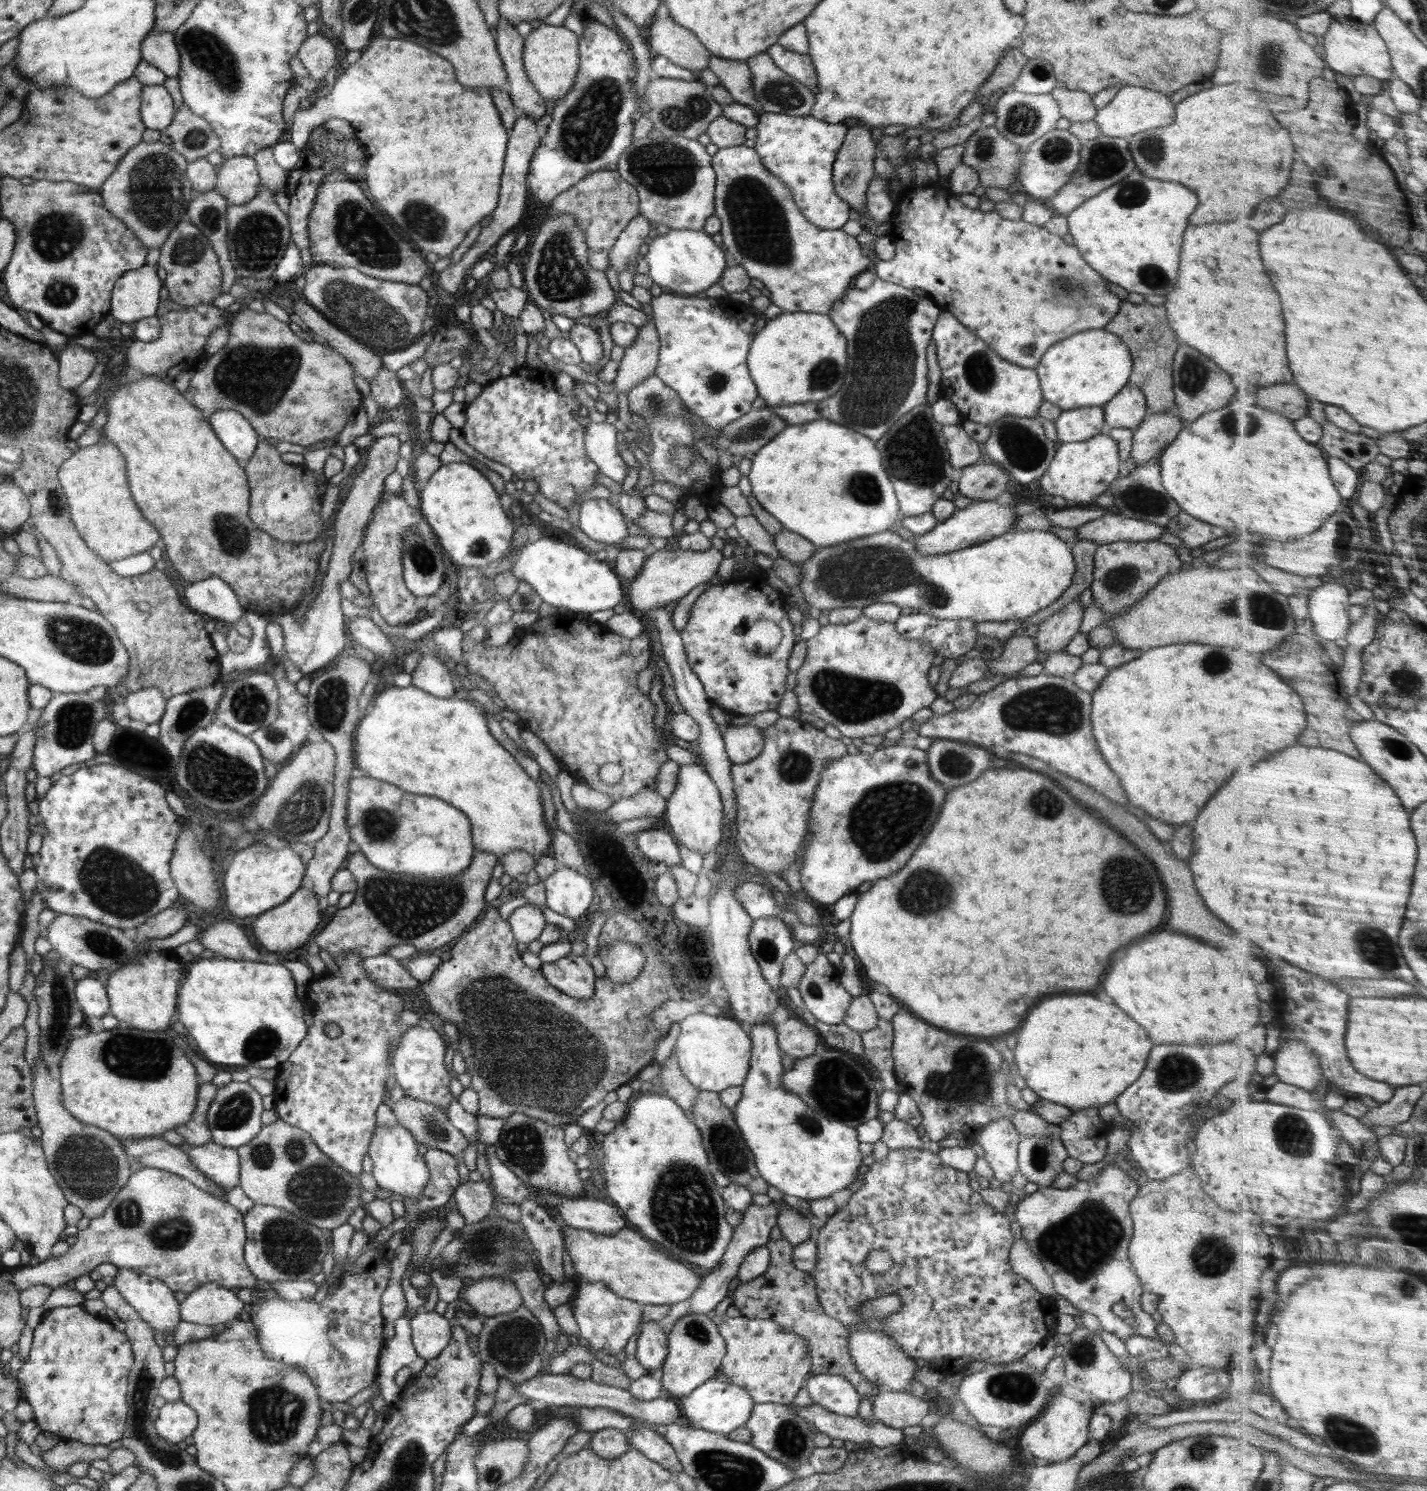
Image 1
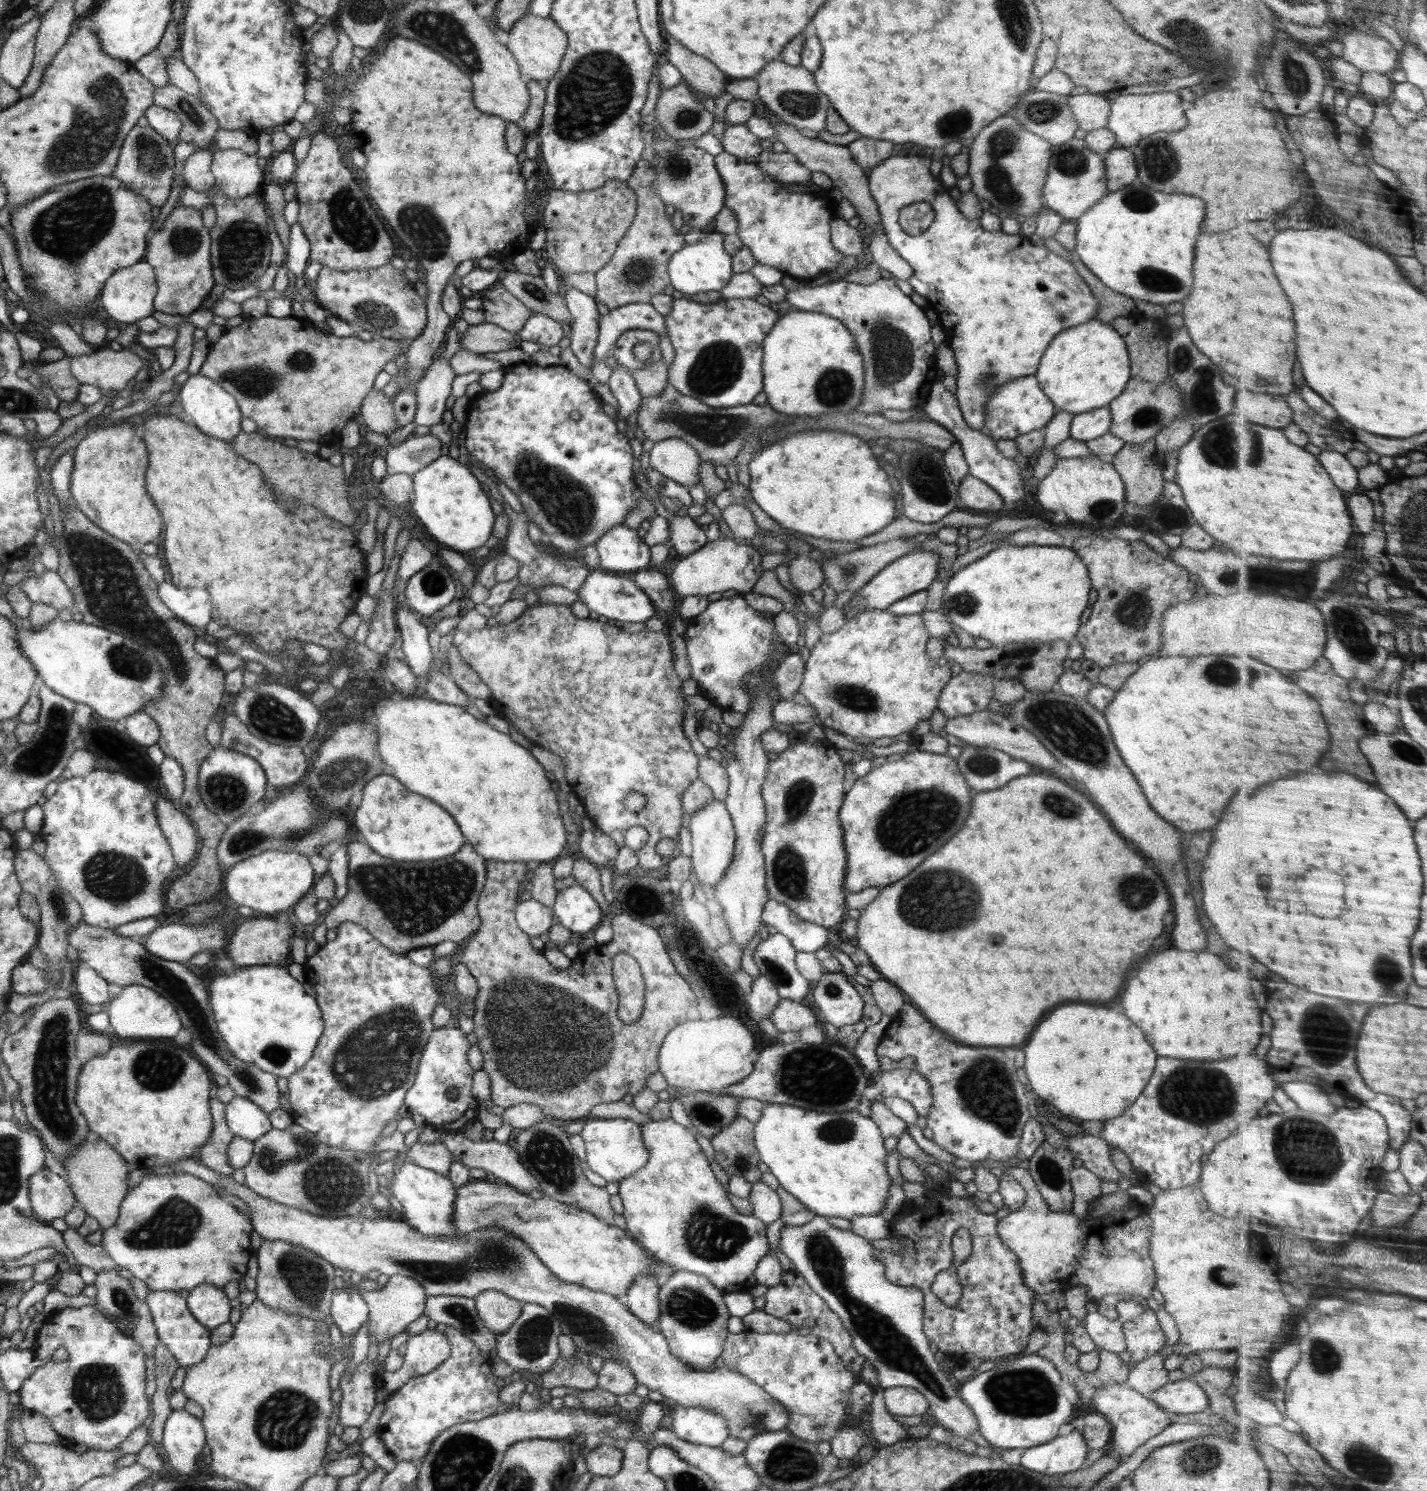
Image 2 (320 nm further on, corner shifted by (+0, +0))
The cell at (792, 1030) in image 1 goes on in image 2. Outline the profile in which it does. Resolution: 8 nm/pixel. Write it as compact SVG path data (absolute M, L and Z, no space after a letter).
M780 998L770 1018L779 1032L792 1032L816 1024L814 1011L810 1005Z

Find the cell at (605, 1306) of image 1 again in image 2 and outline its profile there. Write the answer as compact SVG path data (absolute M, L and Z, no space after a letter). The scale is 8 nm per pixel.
M606 1360L597 1373L597 1387L607 1390L612 1396L634 1393L636 1379L627 1364L619 1360Z

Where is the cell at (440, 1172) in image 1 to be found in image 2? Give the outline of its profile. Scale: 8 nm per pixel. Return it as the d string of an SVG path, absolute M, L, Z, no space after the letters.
M416 1141L412 1147L403 1152L408 1161L428 1170L447 1176L454 1161L452 1153L440 1142L420 1143Z

